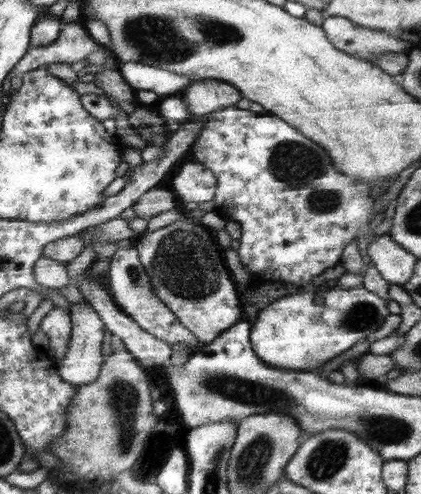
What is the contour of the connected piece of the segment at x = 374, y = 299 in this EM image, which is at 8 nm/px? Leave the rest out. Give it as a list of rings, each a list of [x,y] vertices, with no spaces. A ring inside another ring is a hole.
[[[334,286],[330,290],[302,287],[258,312],[251,324],[250,338],[256,356],[264,364],[320,374],[328,361],[378,331],[391,316],[388,300],[362,286],[350,289]]]

